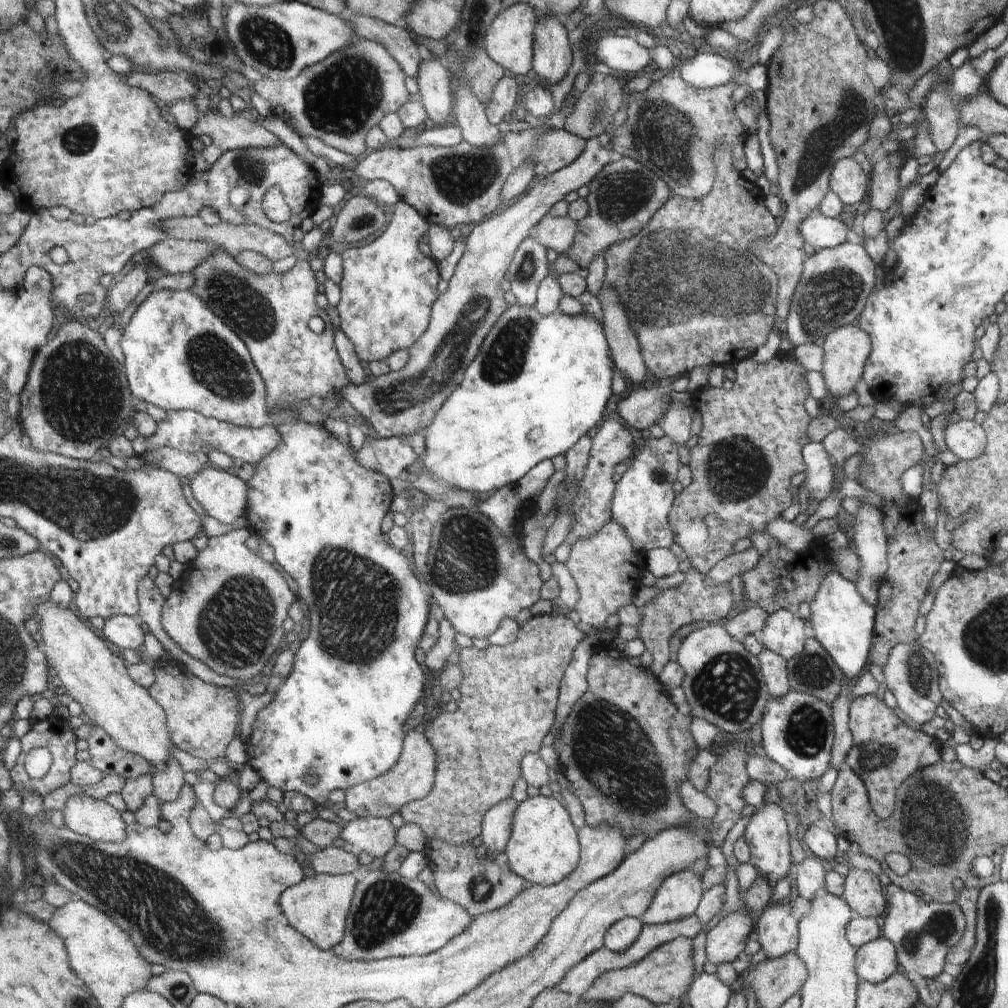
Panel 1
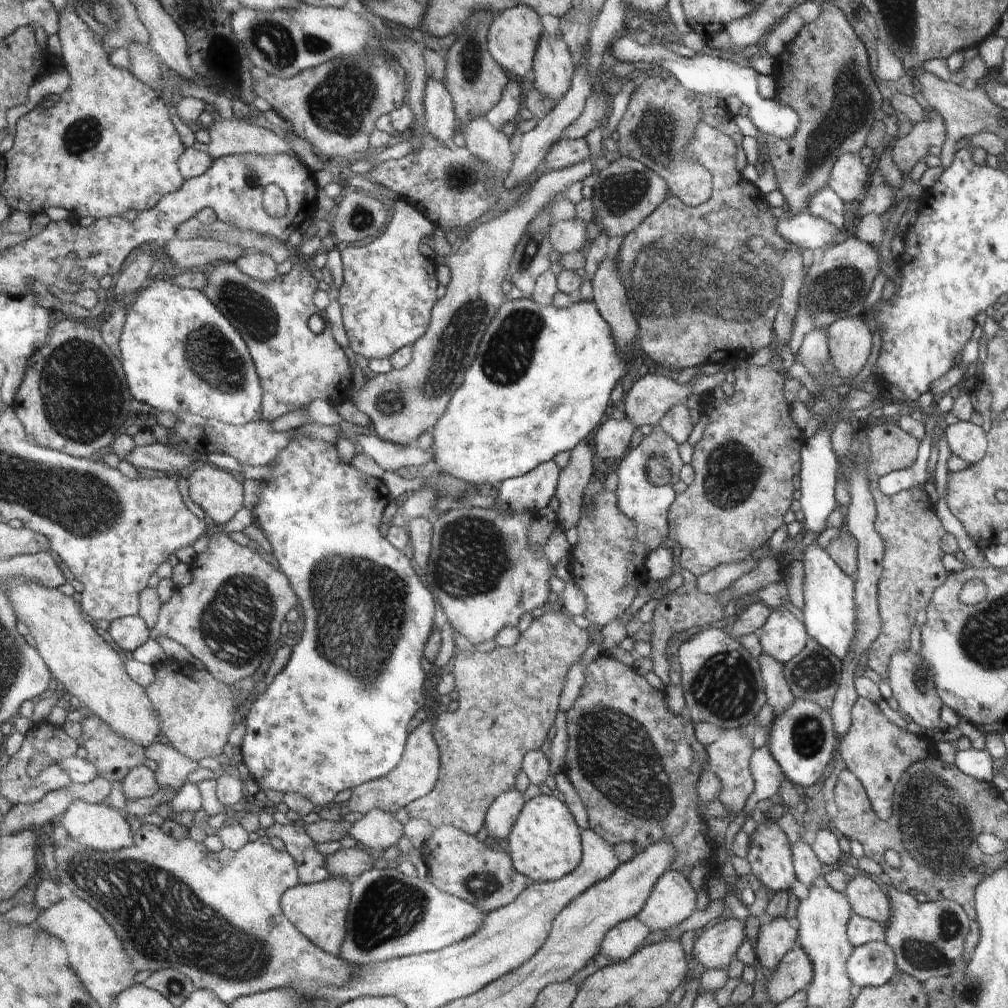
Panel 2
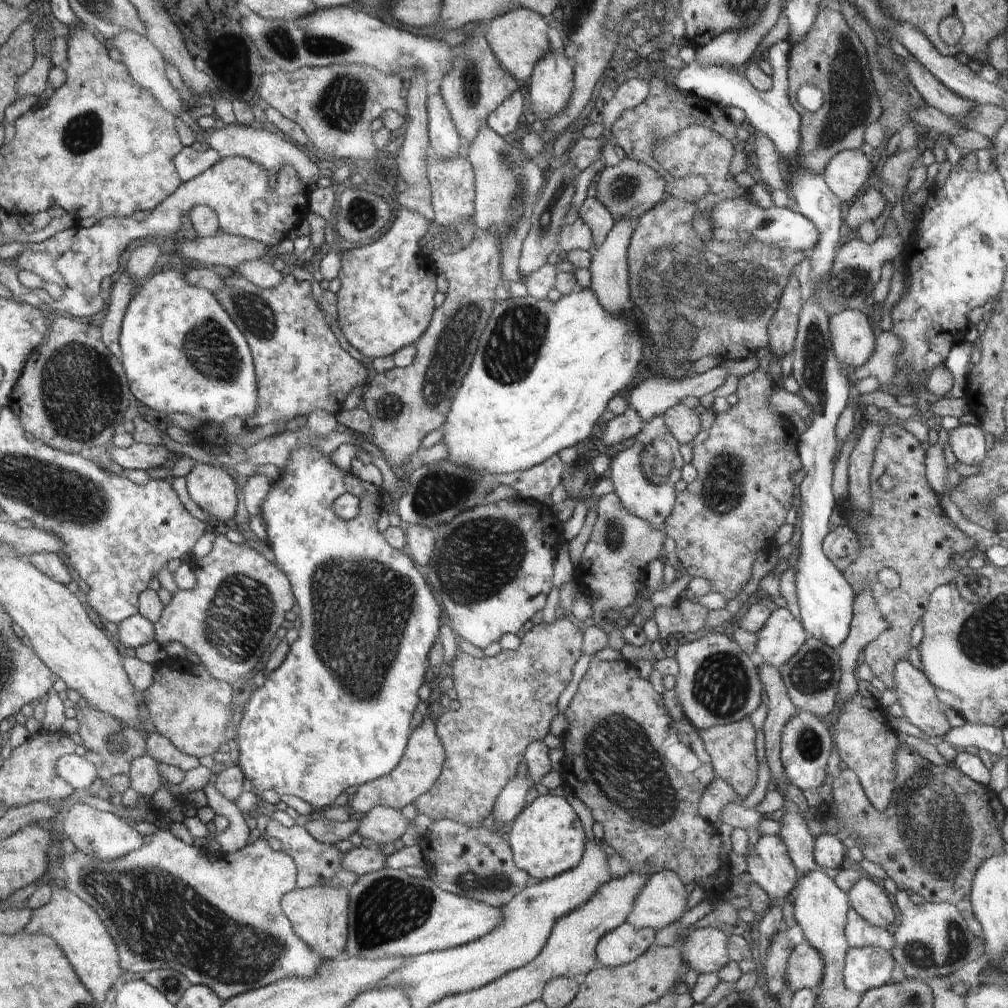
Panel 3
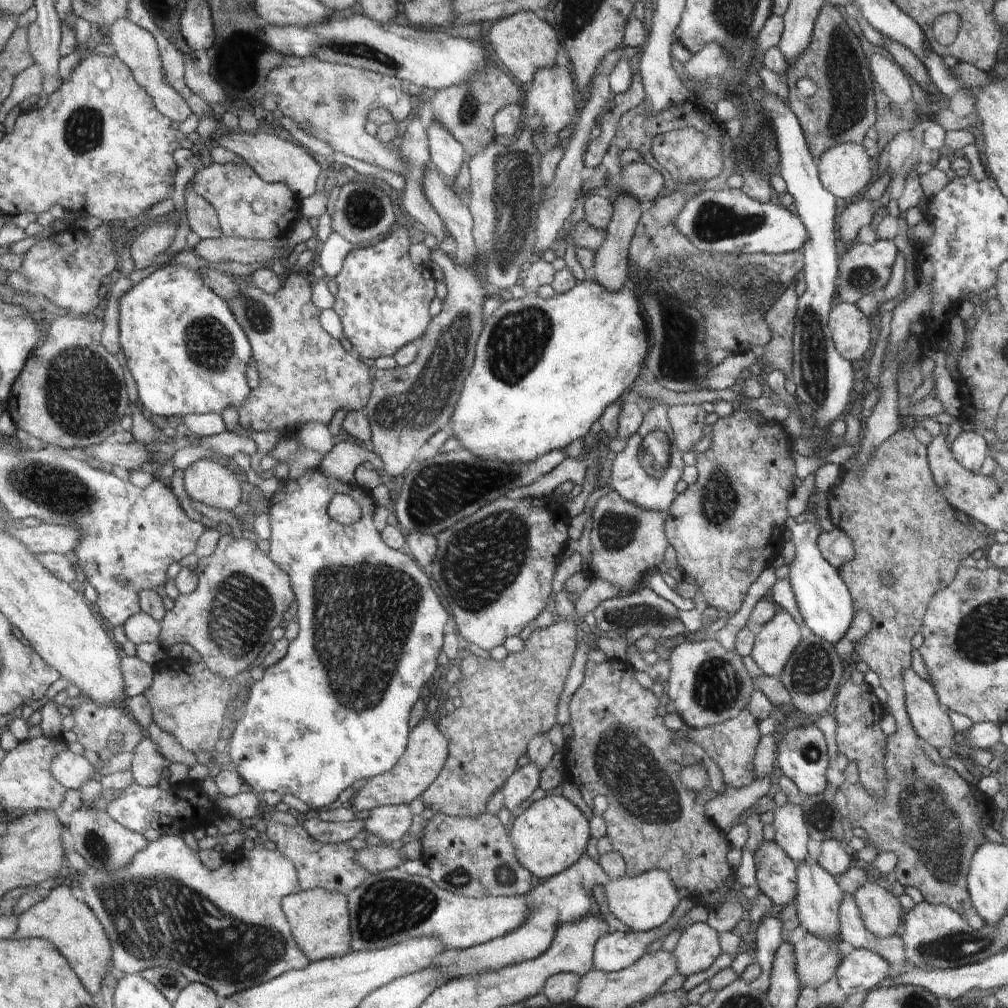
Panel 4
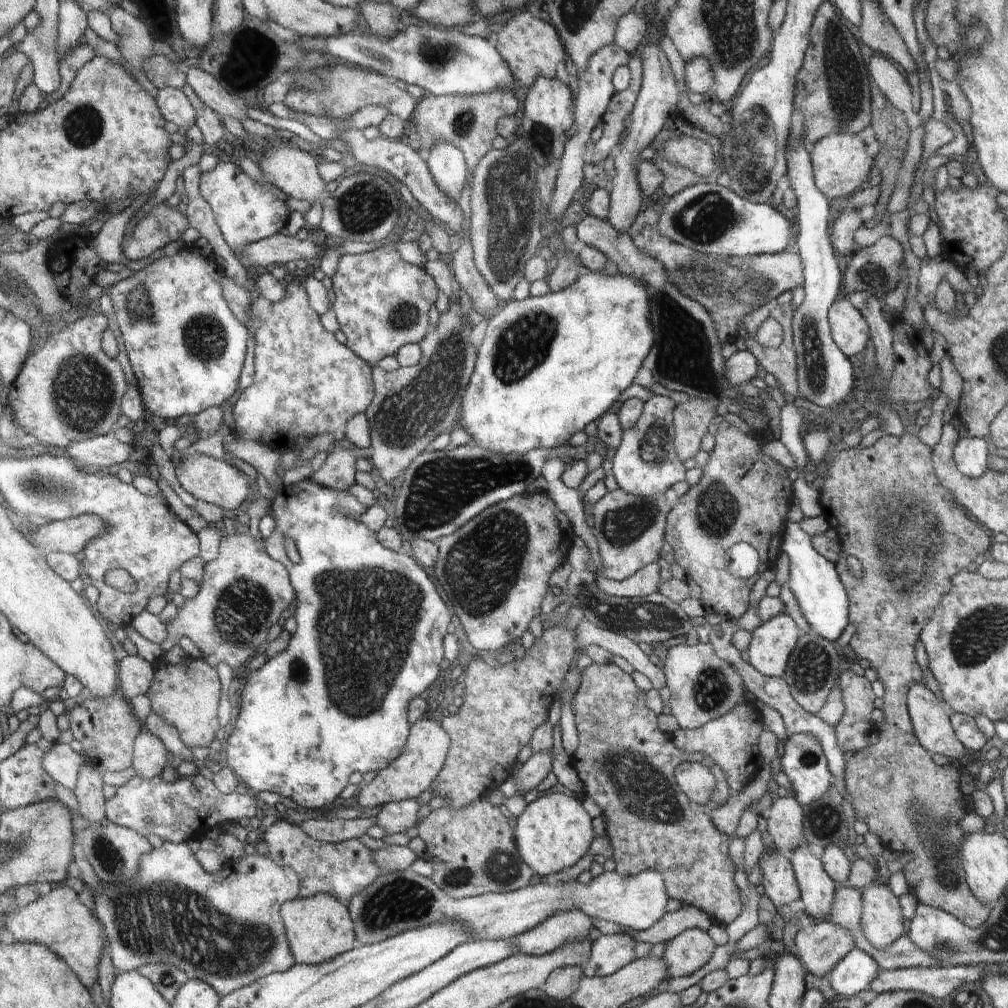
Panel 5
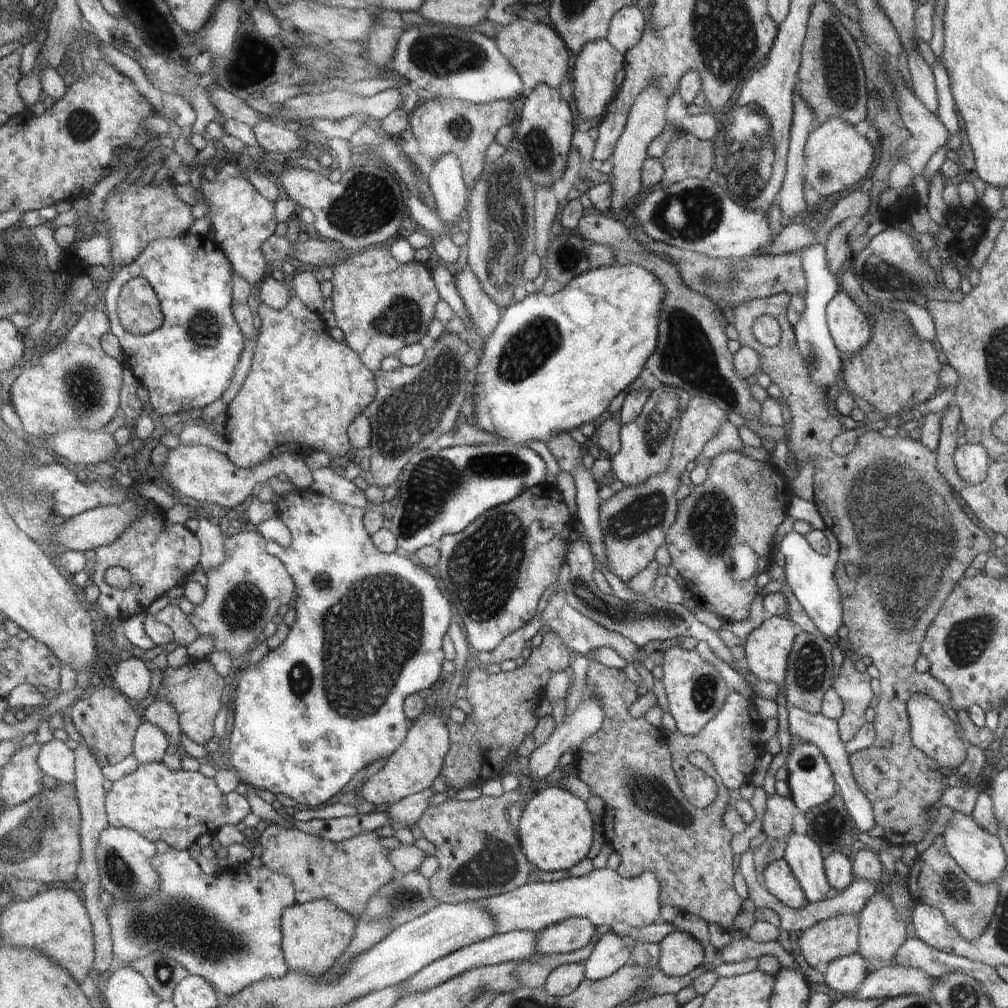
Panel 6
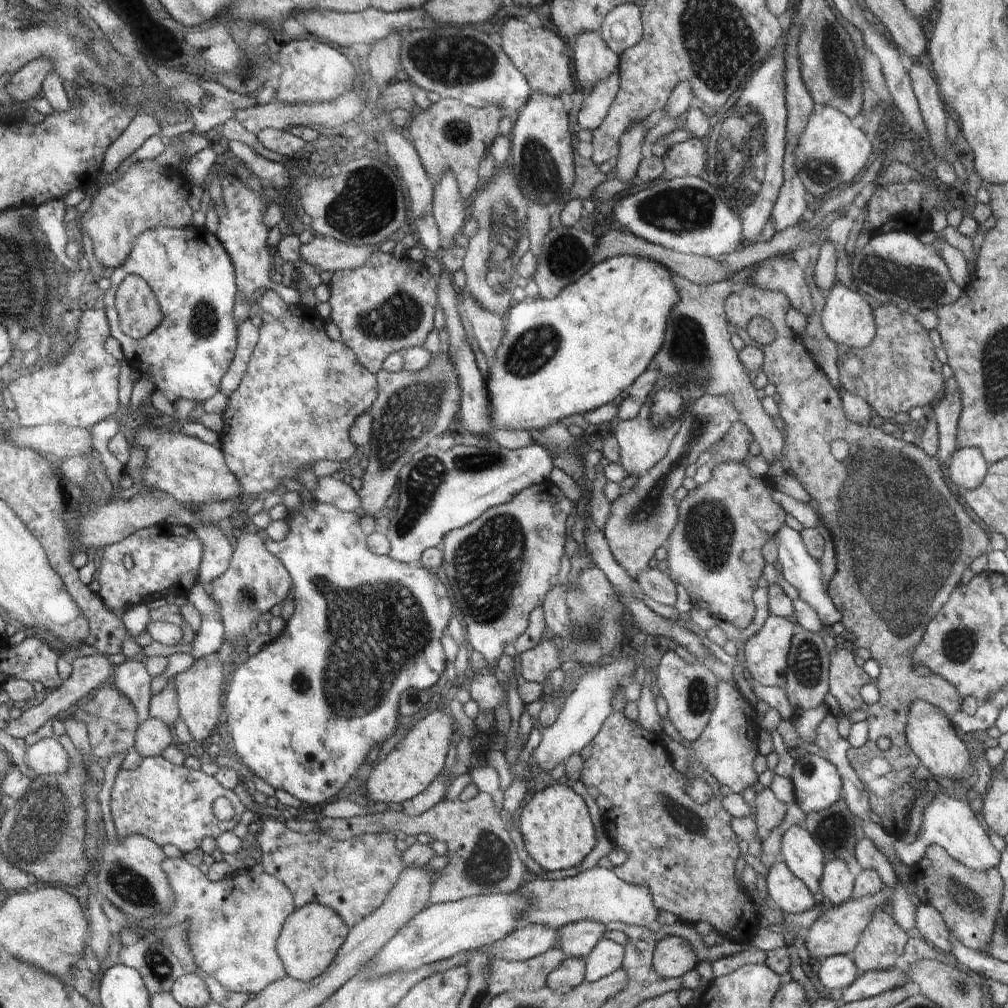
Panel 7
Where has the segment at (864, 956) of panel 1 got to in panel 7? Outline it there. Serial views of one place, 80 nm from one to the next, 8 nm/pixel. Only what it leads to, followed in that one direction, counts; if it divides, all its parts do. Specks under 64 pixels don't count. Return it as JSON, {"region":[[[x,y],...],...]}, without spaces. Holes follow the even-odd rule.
{"region":[[[833,955],[820,962],[817,974],[822,985],[836,994],[848,988],[858,972],[850,956]]]}

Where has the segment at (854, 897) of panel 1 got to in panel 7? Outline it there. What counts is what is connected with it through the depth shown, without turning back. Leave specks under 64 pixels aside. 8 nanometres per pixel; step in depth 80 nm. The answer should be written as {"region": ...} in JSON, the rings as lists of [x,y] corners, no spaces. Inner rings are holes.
{"region":[[[888,909],[876,910],[849,956],[858,974],[895,969],[902,963],[908,938]]]}

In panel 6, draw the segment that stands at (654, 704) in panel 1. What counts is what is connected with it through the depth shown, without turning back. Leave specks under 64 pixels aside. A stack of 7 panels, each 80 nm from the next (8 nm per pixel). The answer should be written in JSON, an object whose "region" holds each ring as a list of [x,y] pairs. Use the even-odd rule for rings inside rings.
{"region":[[[591,661],[586,676],[585,691],[588,689],[590,690],[590,694],[598,700],[598,704],[602,706],[602,712],[604,712],[605,718],[600,730],[598,730],[596,734],[588,736],[588,738],[582,742],[582,746],[580,746],[580,750],[576,754],[578,768],[577,776],[588,785],[592,796],[600,796],[604,801],[604,813],[601,816],[602,826],[604,827],[603,835],[605,841],[612,845],[614,851],[617,852],[622,859],[620,866],[618,866],[618,874],[625,876],[626,878],[638,878],[641,874],[652,872],[652,874],[658,878],[658,882],[661,883],[662,905],[675,907],[680,913],[690,912],[690,914],[694,914],[694,916],[702,918],[707,924],[717,924],[726,932],[732,930],[732,928],[734,928],[734,920],[736,920],[736,916],[740,914],[740,906],[742,906],[742,902],[740,902],[740,898],[738,898],[738,894],[734,892],[734,886],[732,886],[732,878],[734,878],[734,856],[732,856],[732,850],[730,850],[732,832],[724,826],[724,820],[722,820],[724,814],[726,814],[726,810],[728,810],[729,802],[732,800],[729,796],[728,788],[724,786],[722,778],[718,776],[716,770],[714,770],[714,766],[710,764],[710,760],[708,760],[708,758],[702,753],[692,752],[688,757],[690,764],[696,766],[698,770],[702,770],[704,774],[708,774],[708,776],[714,780],[714,784],[716,784],[717,788],[717,796],[716,800],[704,809],[694,807],[693,804],[685,798],[684,792],[680,792],[681,786],[678,786],[677,774],[676,772],[672,772],[673,761],[672,758],[670,758],[670,752],[668,748],[666,748],[664,740],[662,740],[662,736],[660,736],[660,732],[658,732],[652,724],[648,724],[646,718],[642,718],[642,716],[640,716],[640,718],[633,718],[628,712],[630,706],[638,700],[639,695],[638,692],[636,692],[636,686],[626,677],[626,674],[622,669],[610,669],[600,664],[600,662]]]}

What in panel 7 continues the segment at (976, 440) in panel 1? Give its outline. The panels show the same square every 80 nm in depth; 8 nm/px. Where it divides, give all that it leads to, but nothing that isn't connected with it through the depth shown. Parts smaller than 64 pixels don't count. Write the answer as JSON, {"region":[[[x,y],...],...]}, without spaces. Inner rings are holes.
{"region":[[[964,447],[956,450],[950,458],[950,464],[945,466],[944,471],[946,480],[953,489],[964,488],[964,490],[977,490],[986,476],[986,470],[989,469],[982,452],[976,448]]]}

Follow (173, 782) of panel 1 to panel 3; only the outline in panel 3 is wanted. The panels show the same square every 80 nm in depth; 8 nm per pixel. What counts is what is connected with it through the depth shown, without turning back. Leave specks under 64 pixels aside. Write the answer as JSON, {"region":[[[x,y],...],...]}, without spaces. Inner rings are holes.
{"region":[[[158,732],[146,734],[145,742],[148,754],[159,764],[176,766],[185,773],[199,766],[197,757],[181,752],[166,736],[162,736]]]}

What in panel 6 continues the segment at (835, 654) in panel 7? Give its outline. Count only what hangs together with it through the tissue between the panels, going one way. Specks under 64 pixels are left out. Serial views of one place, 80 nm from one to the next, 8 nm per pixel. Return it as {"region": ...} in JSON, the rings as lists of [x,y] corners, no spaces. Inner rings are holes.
{"region":[[[844,658],[839,674],[833,677],[832,688],[844,704],[844,712],[837,724],[844,743],[852,740],[866,724],[865,713],[875,703],[877,693],[872,691],[871,677],[867,672],[858,672],[849,658]]]}

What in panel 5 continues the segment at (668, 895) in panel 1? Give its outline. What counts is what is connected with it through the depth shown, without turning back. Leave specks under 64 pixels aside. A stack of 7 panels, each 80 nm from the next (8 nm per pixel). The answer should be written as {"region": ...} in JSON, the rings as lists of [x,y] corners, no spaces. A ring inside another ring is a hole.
{"region":[[[412,869],[405,871],[394,871],[380,873],[374,882],[362,889],[357,896],[350,899],[348,913],[354,925],[354,932],[362,945],[373,945],[386,939],[396,937],[409,930],[430,926],[434,923],[444,921],[457,921],[461,923],[469,933],[468,942],[472,941],[497,941],[521,935],[533,929],[539,922],[545,921],[558,909],[571,909],[580,907],[590,918],[592,916],[619,924],[623,928],[634,928],[634,930],[649,929],[666,914],[666,902],[668,902],[667,890],[664,890],[662,875],[659,871],[648,869],[645,872],[634,876],[623,876],[616,871],[604,871],[597,878],[584,885],[579,880],[559,882],[558,886],[545,885],[542,883],[534,886],[527,886],[525,889],[518,889],[507,893],[486,893],[477,897],[466,897],[461,899],[450,898],[442,892],[442,889],[428,877],[418,875]]]}

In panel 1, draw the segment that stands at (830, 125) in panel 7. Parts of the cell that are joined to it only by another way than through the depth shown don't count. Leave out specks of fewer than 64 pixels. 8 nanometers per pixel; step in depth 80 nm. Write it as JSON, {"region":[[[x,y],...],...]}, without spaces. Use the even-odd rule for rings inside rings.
{"region":[[[840,158],[831,170],[830,191],[837,194],[843,204],[859,205],[868,192],[868,179],[854,158]]]}

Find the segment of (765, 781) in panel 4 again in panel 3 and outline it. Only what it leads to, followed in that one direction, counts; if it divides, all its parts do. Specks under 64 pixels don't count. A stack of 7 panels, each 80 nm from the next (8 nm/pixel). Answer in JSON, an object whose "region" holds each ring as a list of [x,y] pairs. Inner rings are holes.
{"region":[[[716,777],[704,790],[704,798],[700,800],[700,816],[704,816],[704,820],[720,828],[724,821],[728,820],[723,817],[726,806],[728,804],[741,805],[742,802],[744,800],[738,796],[738,792],[734,792],[732,786]]]}

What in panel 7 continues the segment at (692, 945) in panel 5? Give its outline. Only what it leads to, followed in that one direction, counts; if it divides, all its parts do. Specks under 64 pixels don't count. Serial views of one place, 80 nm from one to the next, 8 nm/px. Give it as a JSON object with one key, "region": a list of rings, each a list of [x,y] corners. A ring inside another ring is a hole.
{"region":[[[664,936],[656,942],[652,968],[660,978],[680,977],[694,968],[698,956],[694,948],[680,936]]]}

